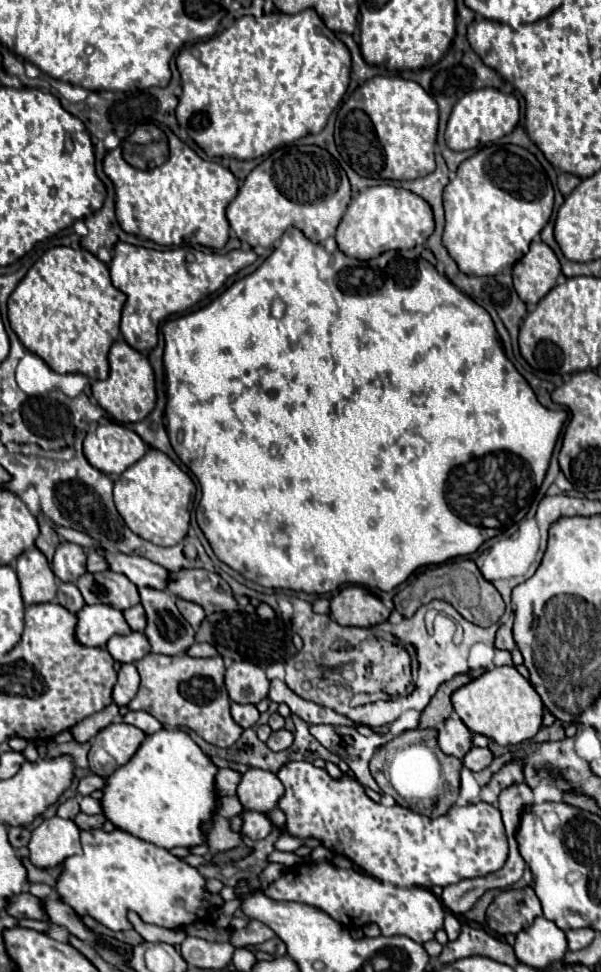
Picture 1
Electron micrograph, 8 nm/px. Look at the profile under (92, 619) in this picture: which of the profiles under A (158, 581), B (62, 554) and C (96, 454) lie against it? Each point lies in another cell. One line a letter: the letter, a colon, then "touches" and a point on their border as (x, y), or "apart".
A: apart
B: apart
C: apart

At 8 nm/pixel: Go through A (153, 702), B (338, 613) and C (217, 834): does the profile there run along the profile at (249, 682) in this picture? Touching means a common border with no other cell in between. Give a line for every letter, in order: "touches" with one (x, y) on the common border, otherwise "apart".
A: touches (224, 681)
B: apart
C: apart

